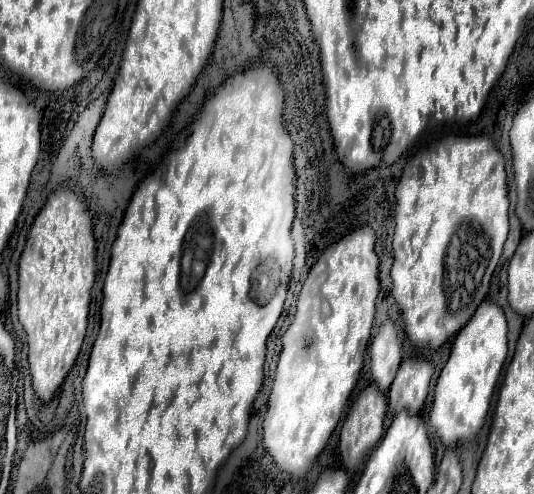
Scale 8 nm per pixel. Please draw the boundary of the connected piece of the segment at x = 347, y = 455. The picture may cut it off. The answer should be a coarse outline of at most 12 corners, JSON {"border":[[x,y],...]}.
{"border":[[367,386],[341,428],[341,462],[359,470],[383,436],[387,400]]}

